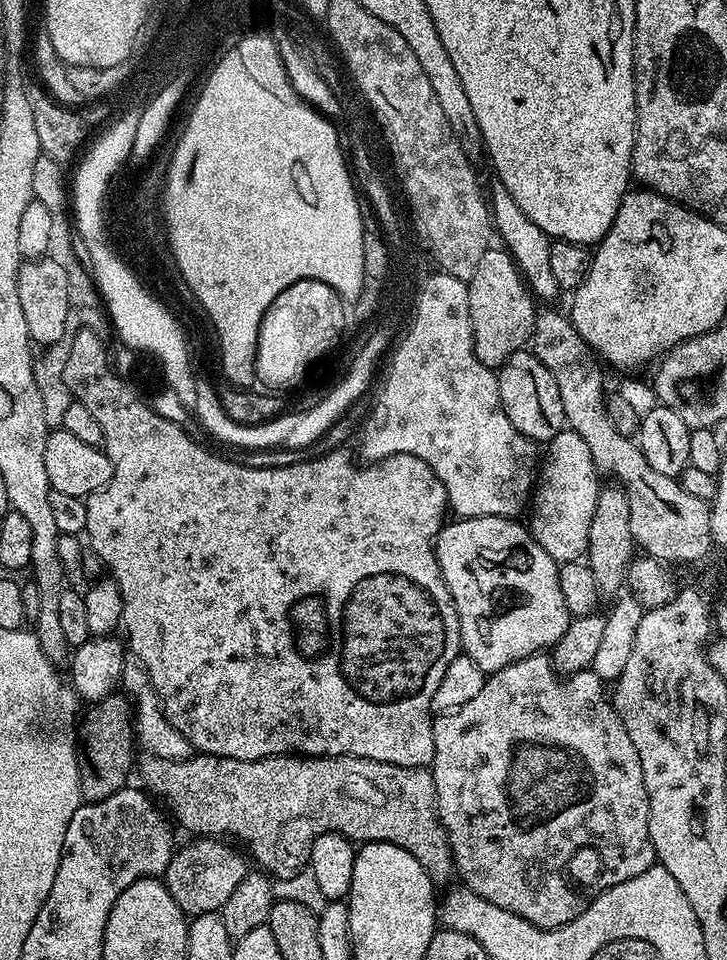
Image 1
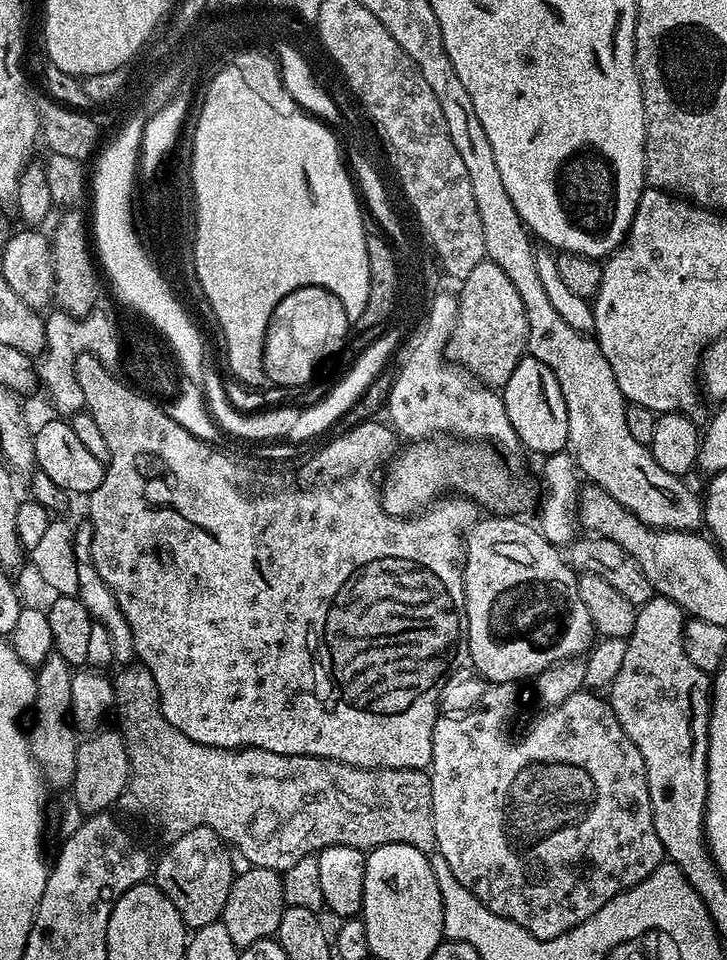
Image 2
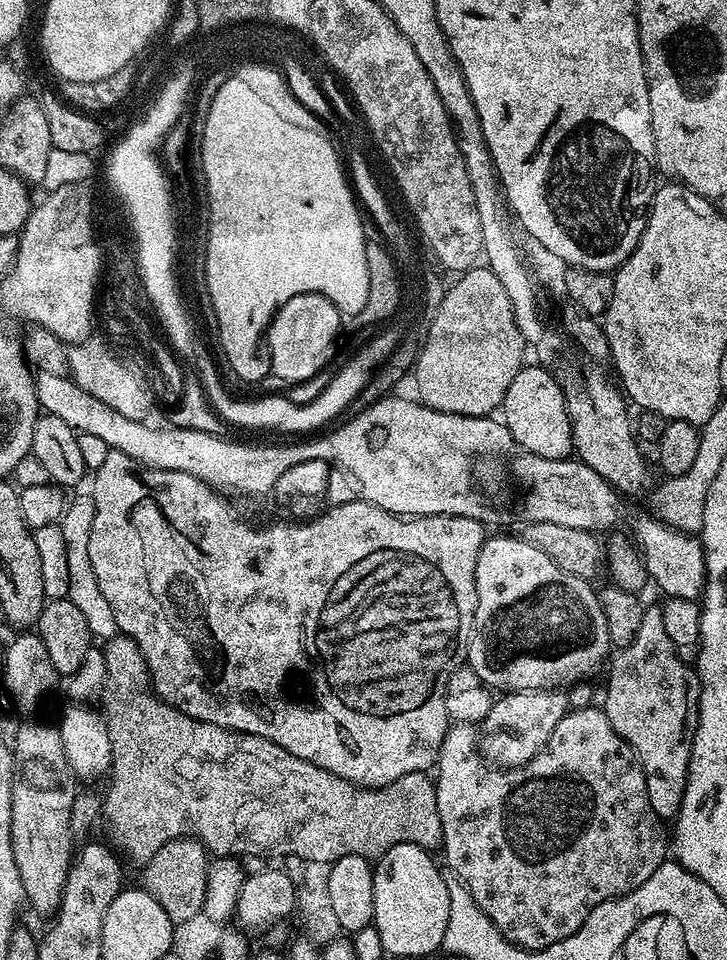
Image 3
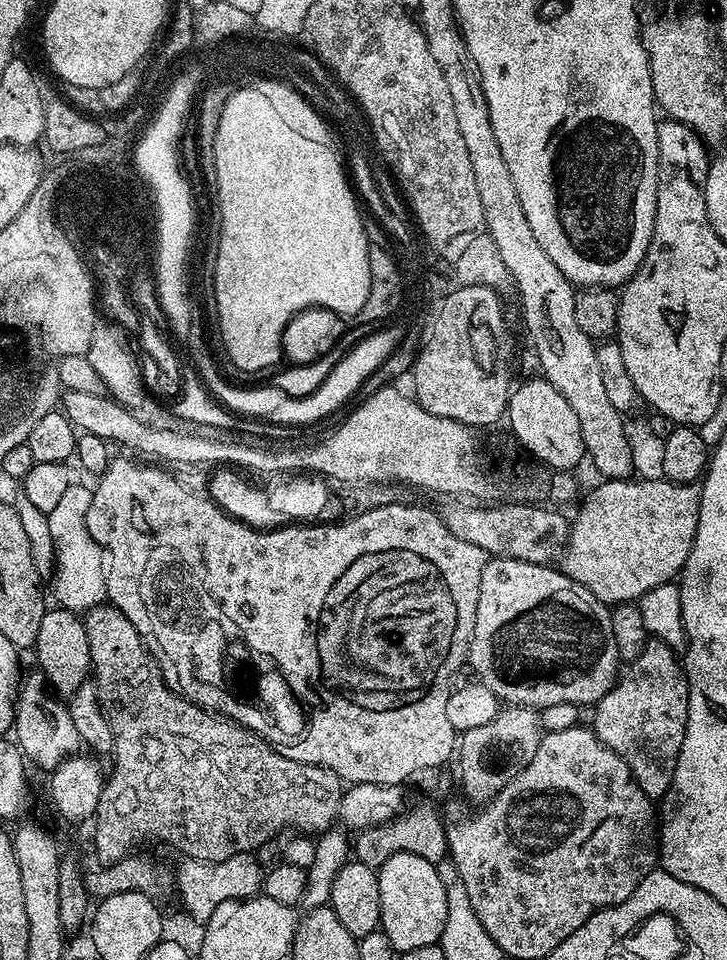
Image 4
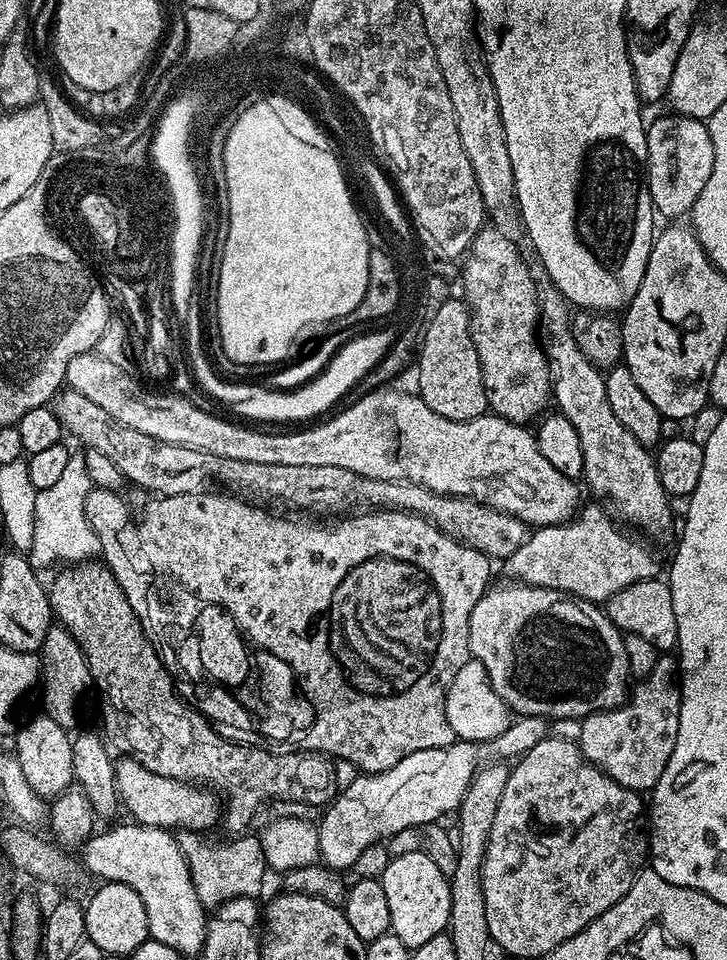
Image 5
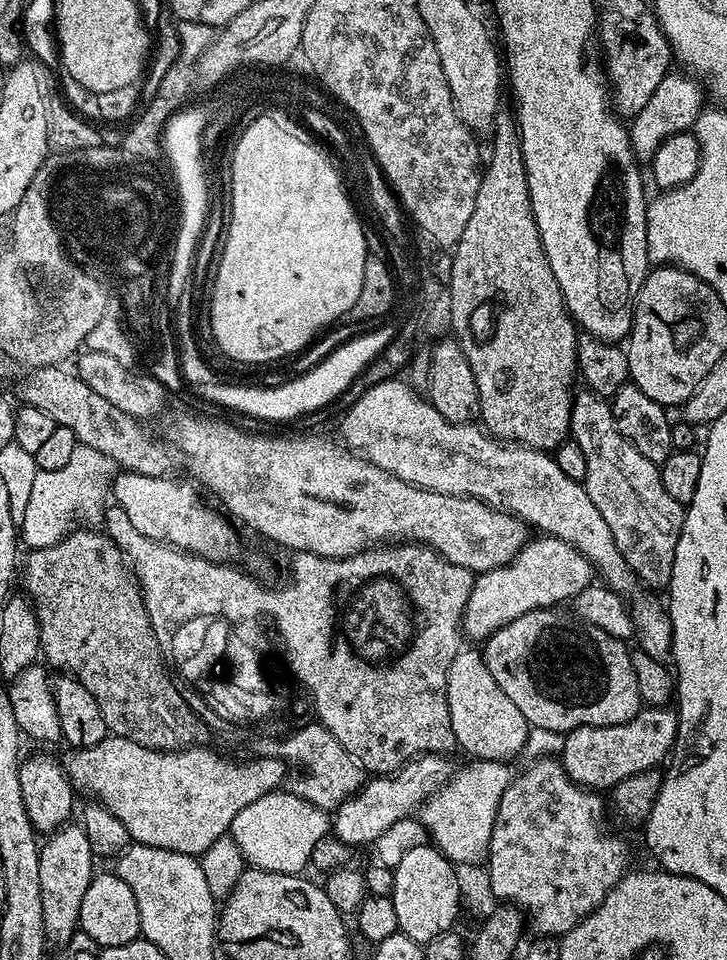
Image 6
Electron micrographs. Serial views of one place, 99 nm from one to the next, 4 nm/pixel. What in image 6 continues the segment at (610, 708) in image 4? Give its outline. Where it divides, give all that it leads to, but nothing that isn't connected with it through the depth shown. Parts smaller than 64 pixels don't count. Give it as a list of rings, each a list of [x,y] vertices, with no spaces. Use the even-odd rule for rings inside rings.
[[[648,706],[625,724],[576,728],[565,738],[562,763],[566,774],[581,788],[600,790],[603,784],[615,786],[639,772],[655,769],[669,759],[676,742],[677,719],[671,707]]]

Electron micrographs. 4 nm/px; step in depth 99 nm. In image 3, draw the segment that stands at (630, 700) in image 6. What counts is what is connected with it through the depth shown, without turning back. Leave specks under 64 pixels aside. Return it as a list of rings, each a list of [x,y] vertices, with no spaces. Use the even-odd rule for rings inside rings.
[[[489,535],[478,554],[476,617],[472,623],[472,639],[468,642],[467,667],[476,671],[475,679],[479,683],[501,693],[539,688],[564,690],[587,681],[600,667],[600,671],[605,667],[613,651],[597,589],[592,589],[589,581],[566,574],[538,546],[516,536]]]

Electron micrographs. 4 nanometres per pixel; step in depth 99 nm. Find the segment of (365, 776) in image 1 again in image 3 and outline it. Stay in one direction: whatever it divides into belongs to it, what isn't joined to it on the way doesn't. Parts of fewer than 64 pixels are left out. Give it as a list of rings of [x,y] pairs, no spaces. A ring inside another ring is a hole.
[[[117,634],[103,645],[106,658],[106,686],[102,697],[102,715],[106,726],[110,730],[110,746],[112,747],[112,767],[110,779],[112,785],[102,796],[102,820],[108,823],[108,836],[111,847],[125,861],[133,860],[137,866],[148,863],[150,858],[166,842],[181,838],[195,838],[208,849],[213,857],[244,856],[277,856],[283,858],[288,855],[297,855],[306,861],[328,862],[347,856],[361,856],[370,862],[375,862],[381,856],[399,844],[419,844],[421,846],[439,845],[442,841],[442,822],[438,818],[438,802],[436,801],[436,786],[433,777],[428,772],[415,772],[414,774],[402,774],[393,784],[386,788],[361,788],[351,784],[346,778],[338,778],[338,774],[330,774],[325,768],[314,766],[278,746],[273,740],[267,740],[261,736],[255,736],[249,732],[233,732],[231,728],[223,728],[210,722],[202,722],[182,714],[176,708],[171,708],[165,700],[160,699],[156,689],[152,687],[152,678],[148,671],[148,664],[144,660],[136,641],[123,634]]]

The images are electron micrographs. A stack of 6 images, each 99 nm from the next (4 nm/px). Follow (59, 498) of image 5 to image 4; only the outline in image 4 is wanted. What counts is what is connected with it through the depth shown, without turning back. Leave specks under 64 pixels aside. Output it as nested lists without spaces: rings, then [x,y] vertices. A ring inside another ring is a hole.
[[[74,484],[62,494],[62,499],[47,513],[50,534],[55,546],[55,562],[50,583],[55,600],[71,612],[83,614],[107,599],[105,555],[86,526],[86,511],[92,501],[92,491]]]

